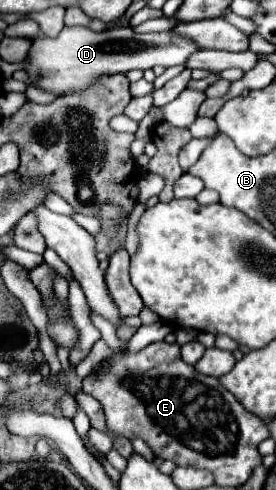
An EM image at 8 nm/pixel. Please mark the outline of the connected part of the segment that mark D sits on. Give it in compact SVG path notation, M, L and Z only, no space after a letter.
M63 27L57 37L37 37L29 51L31 65L27 67L29 75L37 81L37 87L51 91L55 95L67 95L71 91L81 91L89 87L101 75L125 73L131 69L153 69L155 65L171 67L187 63L189 55L199 51L193 39L185 39L175 31L161 33L135 33L131 27L101 31L95 33L87 27Z

